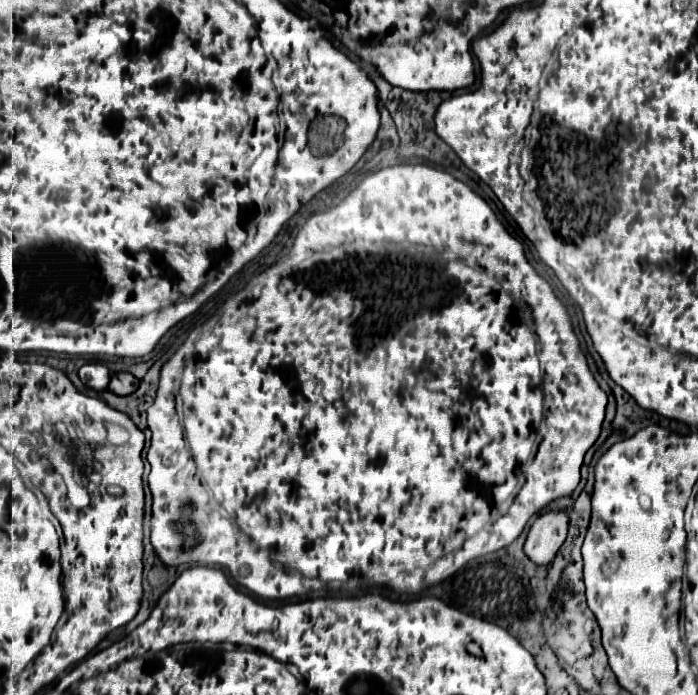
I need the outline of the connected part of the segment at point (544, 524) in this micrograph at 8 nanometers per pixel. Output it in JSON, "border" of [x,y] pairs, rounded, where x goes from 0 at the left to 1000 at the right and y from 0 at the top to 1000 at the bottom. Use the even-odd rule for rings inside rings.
{"border":[[[814,735],[777,738],[759,758],[751,796],[768,813],[785,813],[805,787],[814,767]]]}

